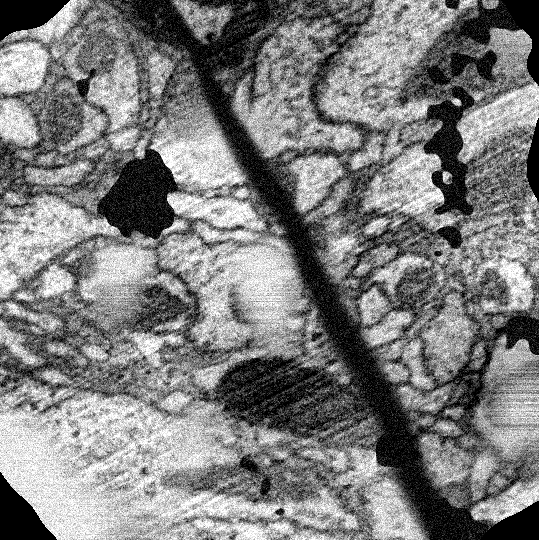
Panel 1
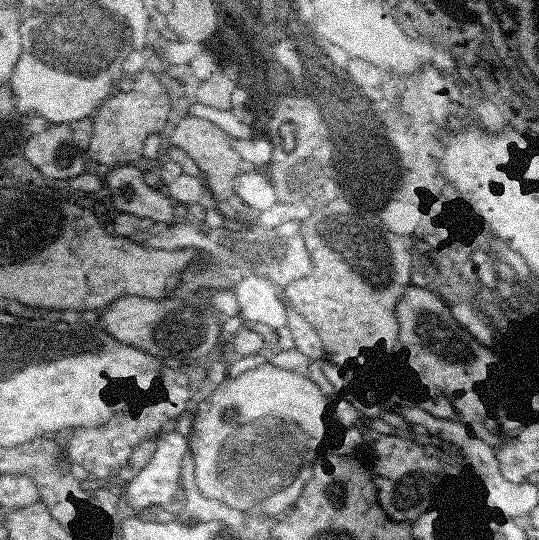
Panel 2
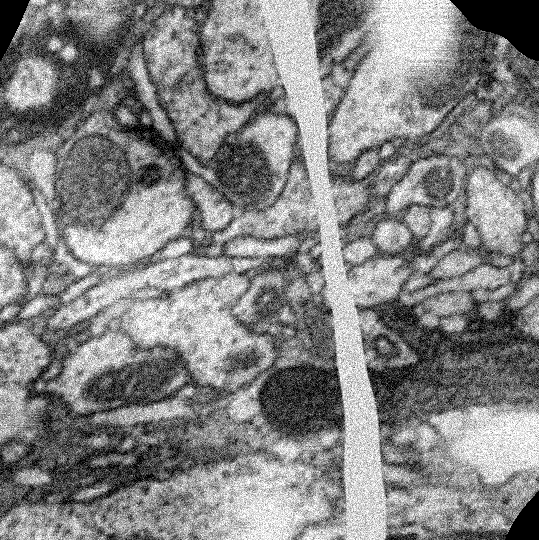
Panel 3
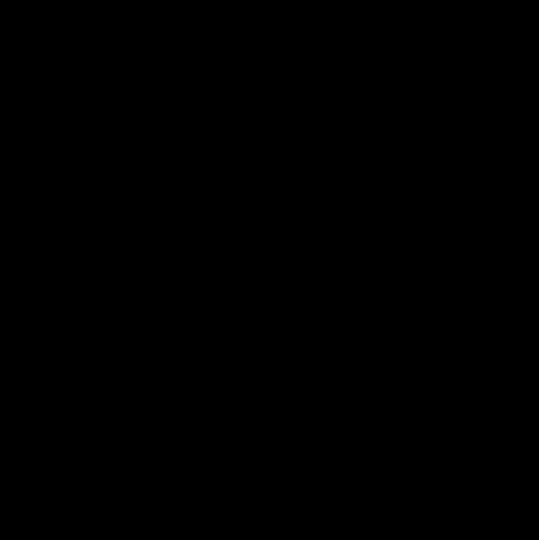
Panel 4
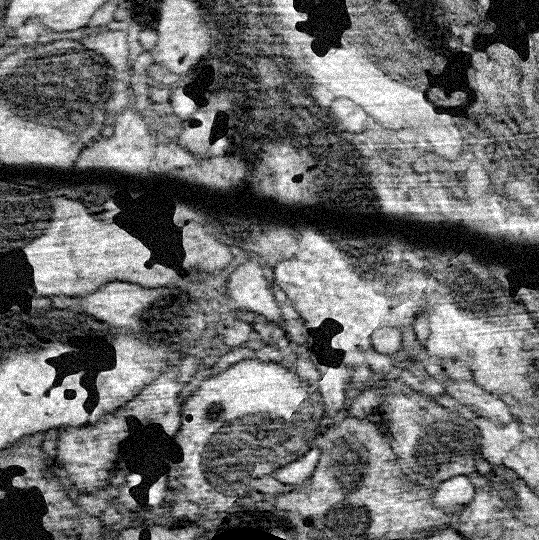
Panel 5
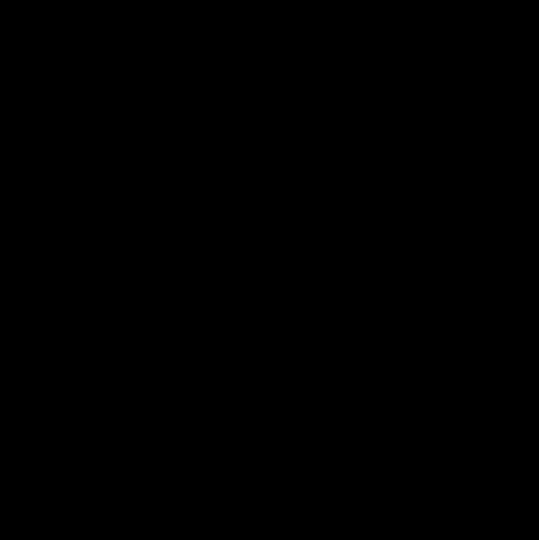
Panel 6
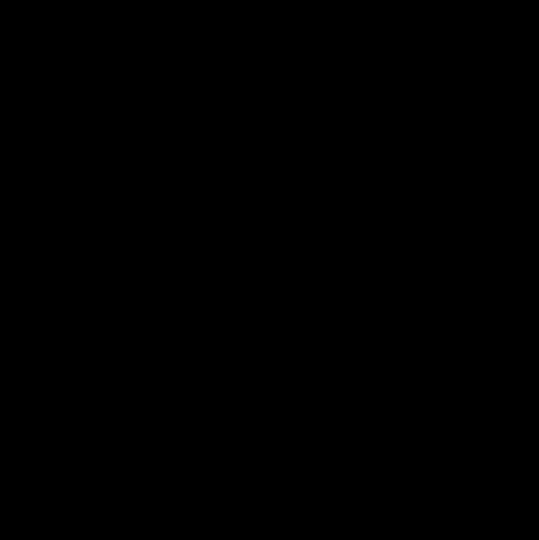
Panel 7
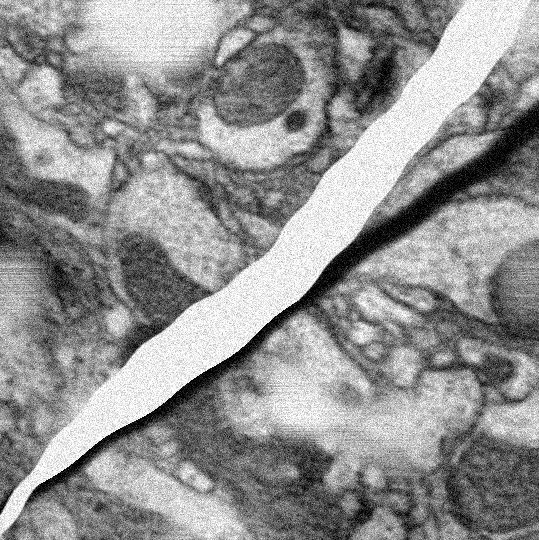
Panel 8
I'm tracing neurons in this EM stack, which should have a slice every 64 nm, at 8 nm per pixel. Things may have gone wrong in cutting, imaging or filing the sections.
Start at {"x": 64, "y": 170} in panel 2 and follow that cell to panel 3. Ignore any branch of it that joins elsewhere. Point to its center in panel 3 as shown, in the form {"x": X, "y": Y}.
{"x": 511, "y": 143}

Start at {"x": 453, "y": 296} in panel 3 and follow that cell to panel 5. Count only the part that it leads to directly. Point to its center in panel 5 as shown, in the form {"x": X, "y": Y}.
{"x": 197, "y": 136}

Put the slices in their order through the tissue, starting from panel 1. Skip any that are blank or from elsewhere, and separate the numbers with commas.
1, 3, 2, 5, 8

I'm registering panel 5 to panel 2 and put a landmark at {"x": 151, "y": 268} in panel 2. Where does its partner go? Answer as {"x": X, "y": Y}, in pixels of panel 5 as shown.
{"x": 141, "y": 252}

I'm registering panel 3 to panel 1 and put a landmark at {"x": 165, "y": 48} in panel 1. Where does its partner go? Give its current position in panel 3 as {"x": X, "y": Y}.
{"x": 40, "y": 147}

